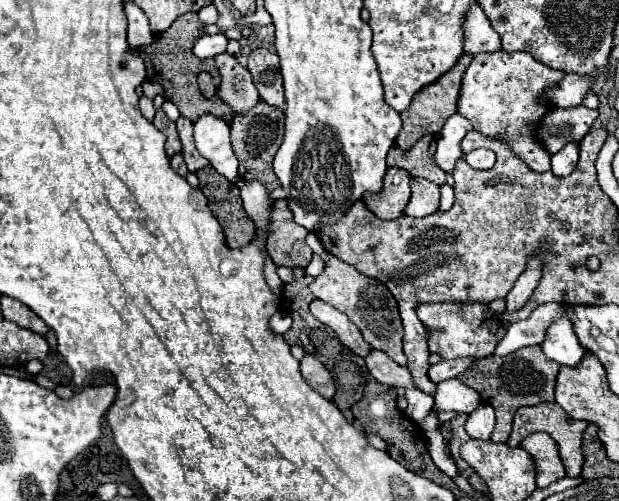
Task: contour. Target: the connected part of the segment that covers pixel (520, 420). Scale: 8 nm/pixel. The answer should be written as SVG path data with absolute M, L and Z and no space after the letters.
M539 403L539 405L533 405L533 407L521 407L515 413L513 431L511 431L511 437L509 437L507 445L509 447L517 447L527 435L531 435L535 431L545 431L559 445L561 459L565 461L565 467L567 467L567 477L579 477L581 475L581 467L583 467L583 449L581 449L581 445L583 445L583 433L587 429L587 425L589 425L587 421L569 419L569 415L557 403Z

